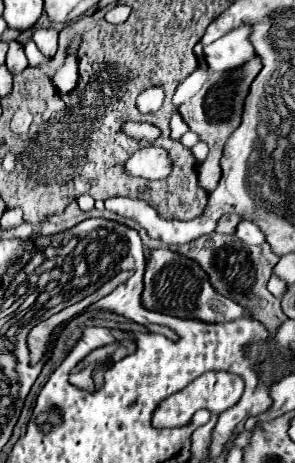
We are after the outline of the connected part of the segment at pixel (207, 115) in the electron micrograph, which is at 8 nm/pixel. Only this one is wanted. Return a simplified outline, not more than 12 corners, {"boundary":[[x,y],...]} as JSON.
{"boundary":[[254,57],[208,83],[178,107],[208,143],[198,185],[214,191],[224,143],[240,125],[240,107],[260,71]]}

